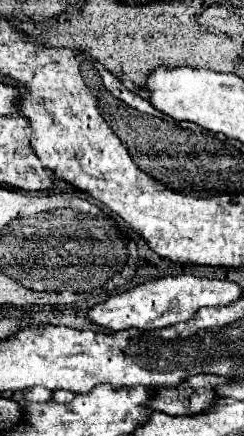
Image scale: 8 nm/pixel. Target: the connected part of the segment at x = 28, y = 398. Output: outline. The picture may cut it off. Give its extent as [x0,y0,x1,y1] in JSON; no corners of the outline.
[22,388,52,402]

